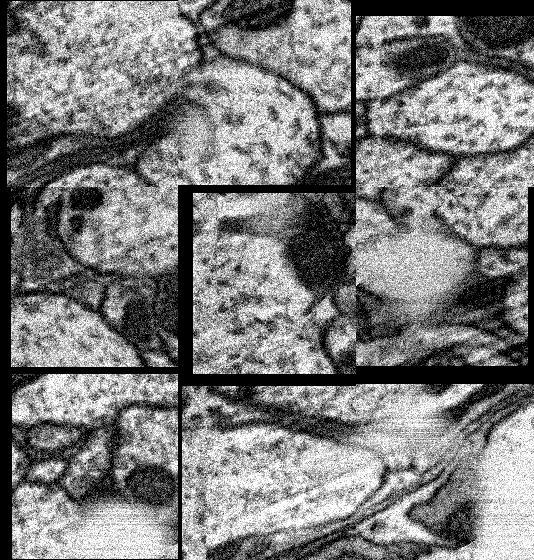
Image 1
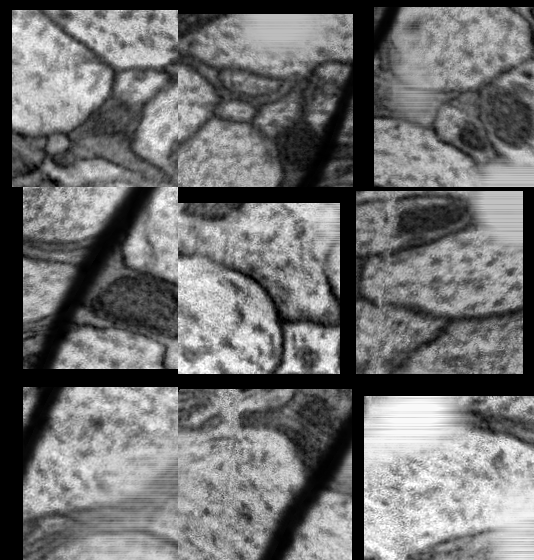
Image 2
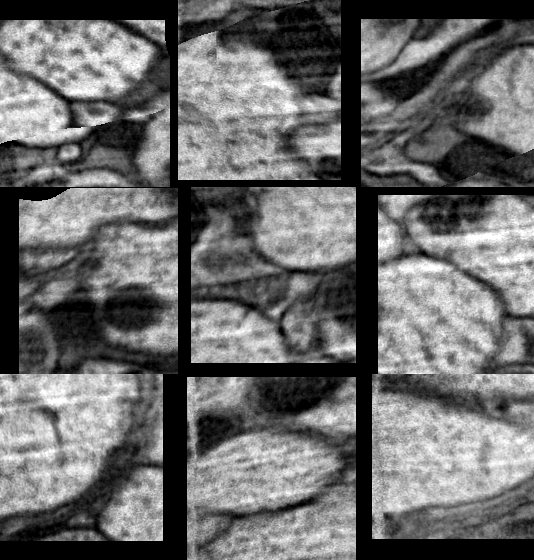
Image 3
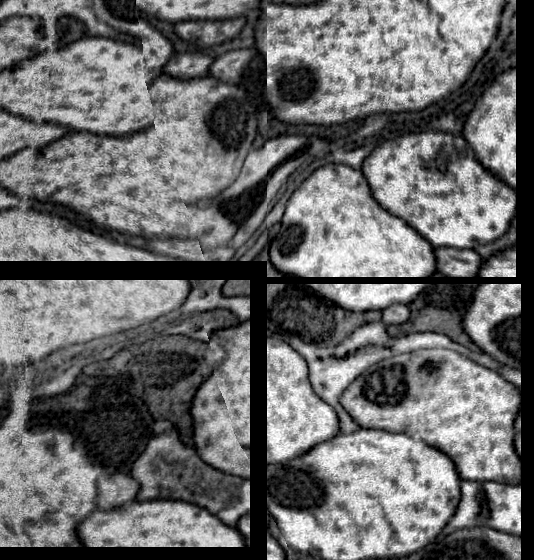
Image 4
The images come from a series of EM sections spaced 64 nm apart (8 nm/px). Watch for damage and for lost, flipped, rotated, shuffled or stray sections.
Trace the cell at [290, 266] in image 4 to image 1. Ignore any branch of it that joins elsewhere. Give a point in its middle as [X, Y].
[357, 256]

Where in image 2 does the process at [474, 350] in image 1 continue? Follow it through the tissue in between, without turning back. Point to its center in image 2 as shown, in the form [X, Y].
[250, 217]

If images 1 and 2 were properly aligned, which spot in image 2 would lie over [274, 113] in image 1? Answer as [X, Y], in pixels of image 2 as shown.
[242, 316]

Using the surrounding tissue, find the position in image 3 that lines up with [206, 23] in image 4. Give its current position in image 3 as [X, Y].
[36, 255]

